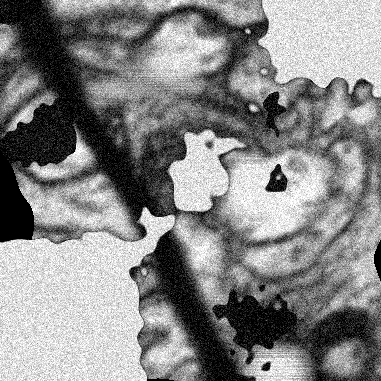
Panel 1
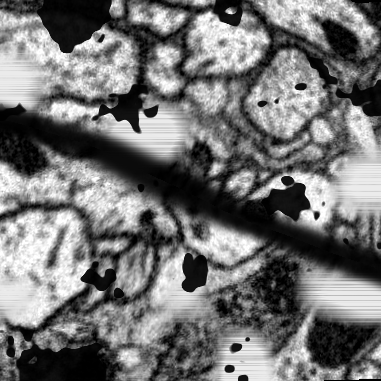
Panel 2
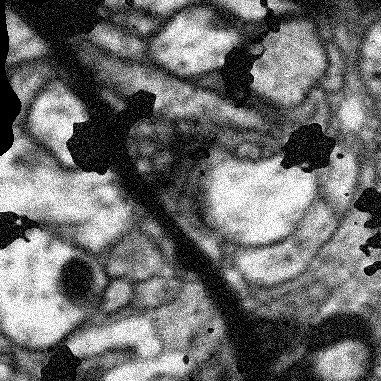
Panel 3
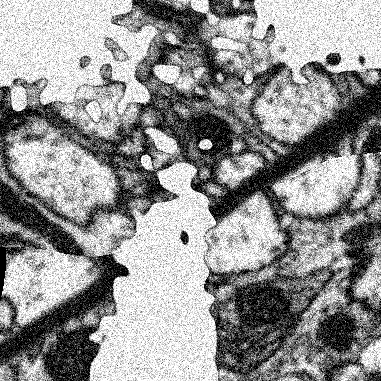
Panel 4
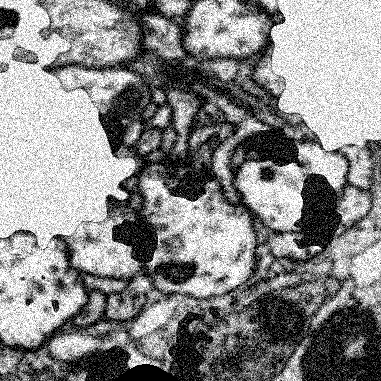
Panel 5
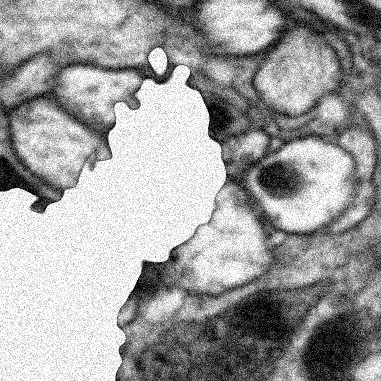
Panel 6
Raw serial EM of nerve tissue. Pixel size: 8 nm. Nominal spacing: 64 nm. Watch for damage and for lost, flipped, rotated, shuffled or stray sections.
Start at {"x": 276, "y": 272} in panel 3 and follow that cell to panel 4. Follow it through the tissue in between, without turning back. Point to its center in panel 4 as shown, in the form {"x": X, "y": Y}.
{"x": 371, "y": 172}

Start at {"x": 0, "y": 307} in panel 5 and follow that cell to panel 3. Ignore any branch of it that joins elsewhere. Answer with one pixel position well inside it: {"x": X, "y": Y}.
{"x": 42, "y": 290}

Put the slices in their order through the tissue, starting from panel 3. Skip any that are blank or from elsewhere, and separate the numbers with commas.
3, 1, 5, 2, 6, 4

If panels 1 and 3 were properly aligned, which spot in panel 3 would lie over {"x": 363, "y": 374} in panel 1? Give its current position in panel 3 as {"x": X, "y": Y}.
{"x": 360, "y": 376}

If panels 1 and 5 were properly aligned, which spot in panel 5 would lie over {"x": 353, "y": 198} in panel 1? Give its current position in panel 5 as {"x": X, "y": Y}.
{"x": 357, "y": 195}

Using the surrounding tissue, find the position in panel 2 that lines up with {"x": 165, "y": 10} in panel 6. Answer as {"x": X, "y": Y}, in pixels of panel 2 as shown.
{"x": 156, "y": 34}

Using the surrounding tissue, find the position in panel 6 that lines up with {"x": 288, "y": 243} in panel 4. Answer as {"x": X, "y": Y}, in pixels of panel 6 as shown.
{"x": 278, "y": 258}

